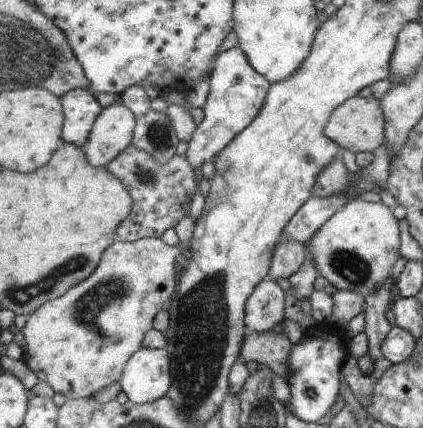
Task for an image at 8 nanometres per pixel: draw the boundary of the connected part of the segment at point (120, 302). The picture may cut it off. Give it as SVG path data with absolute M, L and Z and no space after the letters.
M161 238L116 242L106 252L98 271L90 279L30 315L23 329L28 341L23 363L66 399L93 398L103 387L120 383L130 360L145 347L146 336L154 329L161 309L165 309L163 305L178 291L177 257L181 253L183 251L179 246L171 246Z

